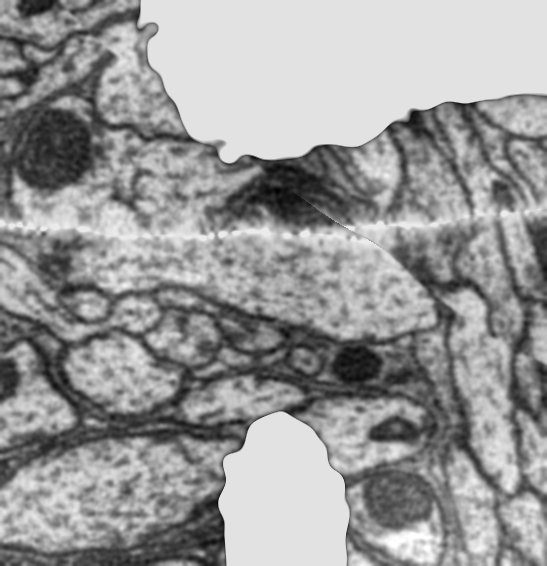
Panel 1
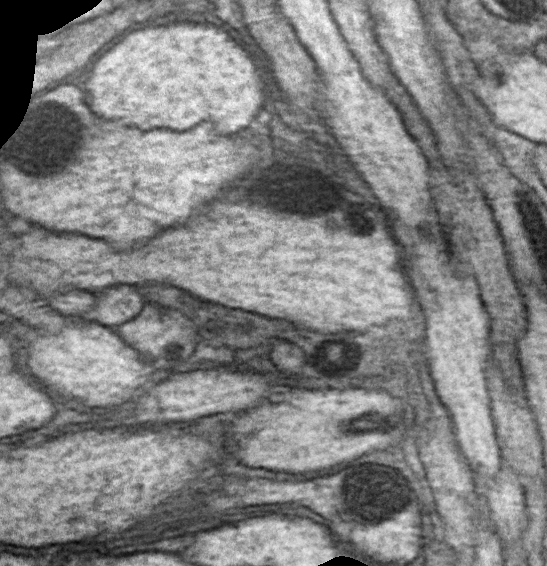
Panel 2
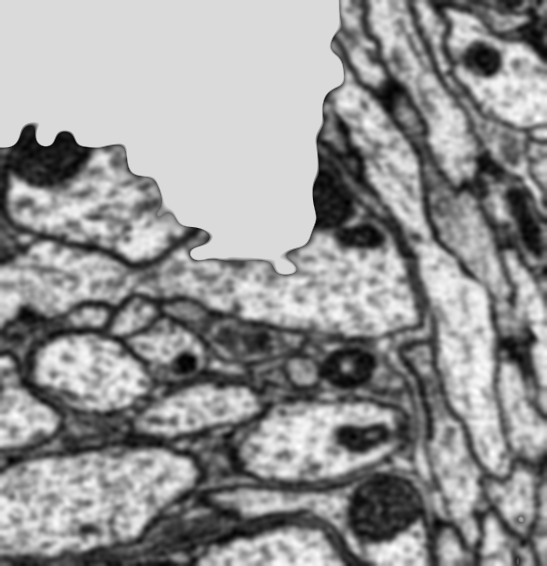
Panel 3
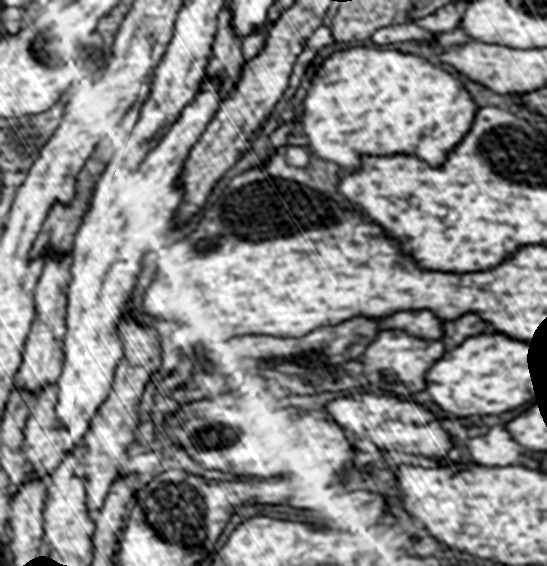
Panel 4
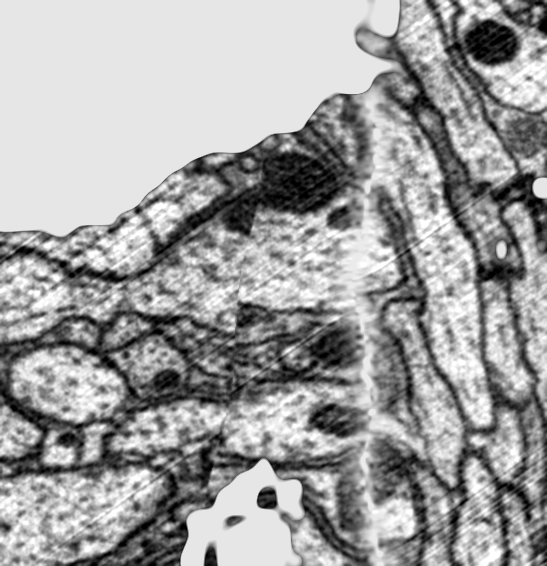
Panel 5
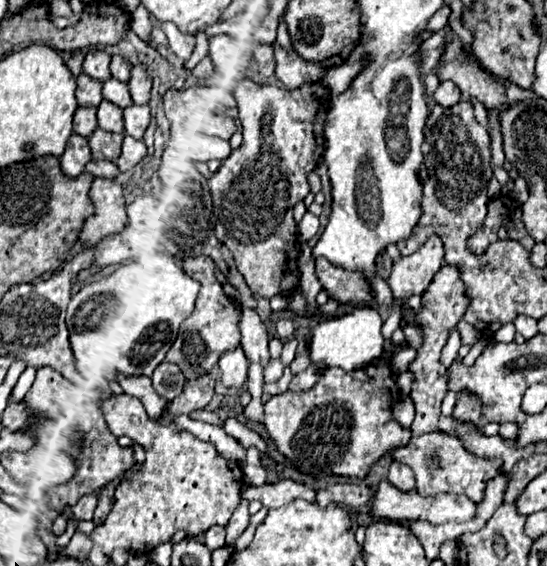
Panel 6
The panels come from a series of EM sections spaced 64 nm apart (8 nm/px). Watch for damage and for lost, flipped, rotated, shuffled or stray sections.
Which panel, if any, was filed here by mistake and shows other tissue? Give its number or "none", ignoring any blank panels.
6

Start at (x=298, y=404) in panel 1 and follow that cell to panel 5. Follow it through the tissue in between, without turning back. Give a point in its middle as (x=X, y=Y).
(x=164, y=428)

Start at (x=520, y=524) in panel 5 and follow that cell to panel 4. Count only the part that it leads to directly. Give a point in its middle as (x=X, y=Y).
(x=26, y=510)

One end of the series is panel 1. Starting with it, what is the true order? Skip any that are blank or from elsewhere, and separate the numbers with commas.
1, 2, 3, 5, 4

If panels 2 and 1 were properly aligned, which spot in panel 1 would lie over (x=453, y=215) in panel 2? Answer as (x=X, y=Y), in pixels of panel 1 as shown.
(x=433, y=211)

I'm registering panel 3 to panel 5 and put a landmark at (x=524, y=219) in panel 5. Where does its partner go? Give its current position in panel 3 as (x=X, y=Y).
(x=510, y=233)

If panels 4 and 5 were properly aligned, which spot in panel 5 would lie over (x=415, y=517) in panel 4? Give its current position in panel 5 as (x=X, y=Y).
(x=132, y=523)

